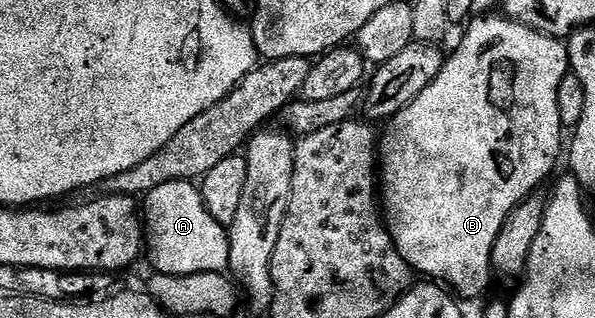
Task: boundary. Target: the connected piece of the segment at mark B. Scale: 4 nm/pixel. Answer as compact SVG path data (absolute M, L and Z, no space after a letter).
M504 16L474 17L468 23L467 29L469 31L462 36L457 51L446 57L439 76L435 76L435 80L431 80L431 84L427 84L427 88L423 88L423 92L419 92L419 96L415 96L411 104L407 104L388 119L386 126L389 127L386 128L385 134L383 130L379 138L379 194L383 199L383 221L393 237L395 248L399 248L403 260L407 260L409 267L416 273L418 270L426 279L444 284L462 299L477 298L483 290L488 288L489 274L491 275L491 252L495 244L495 236L499 236L499 228L503 228L503 220L507 220L507 216L511 216L513 209L540 187L537 185L556 168L557 157L560 154L562 157L563 127L557 97L563 76L570 73L569 47L562 39L540 34Z

